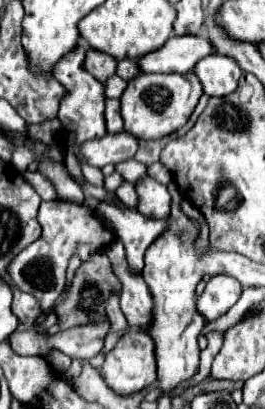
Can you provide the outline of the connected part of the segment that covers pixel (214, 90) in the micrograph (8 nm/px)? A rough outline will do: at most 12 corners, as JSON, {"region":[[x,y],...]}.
{"region":[[201,58],[193,72],[209,96],[227,96],[243,74],[233,58]]}

